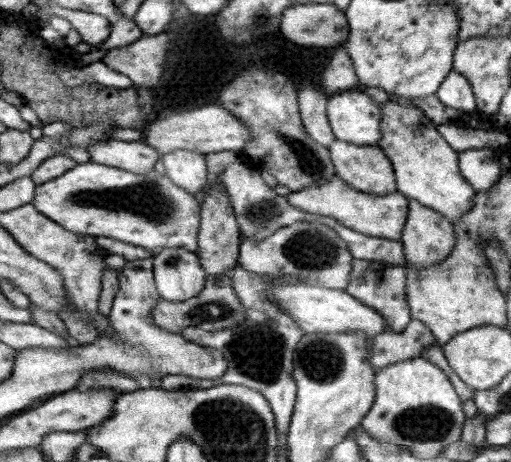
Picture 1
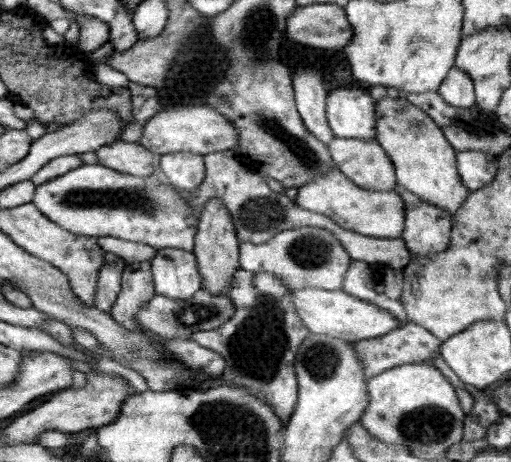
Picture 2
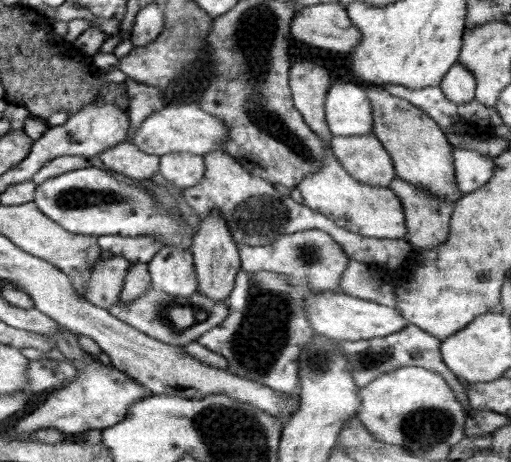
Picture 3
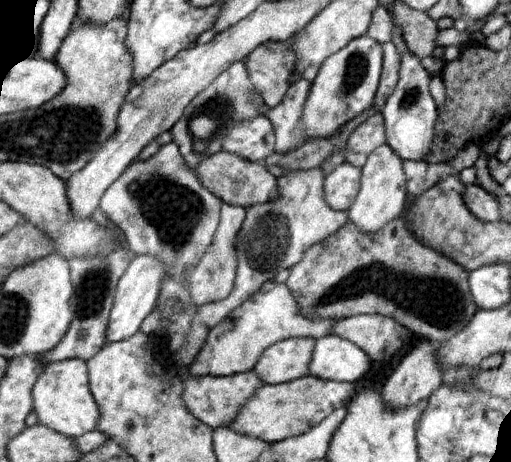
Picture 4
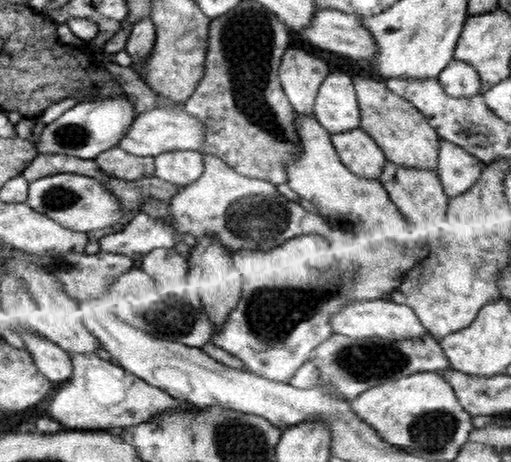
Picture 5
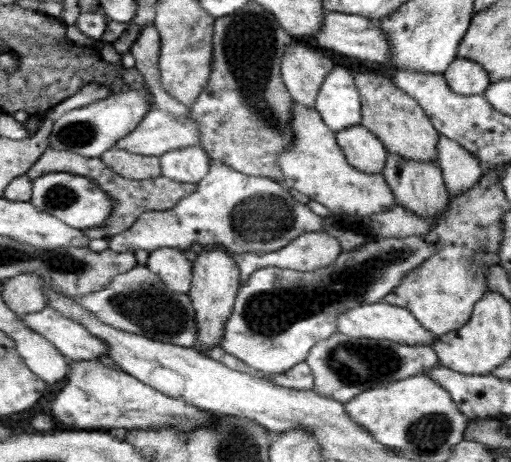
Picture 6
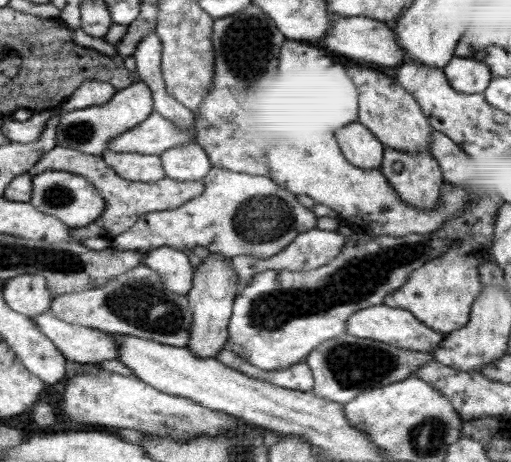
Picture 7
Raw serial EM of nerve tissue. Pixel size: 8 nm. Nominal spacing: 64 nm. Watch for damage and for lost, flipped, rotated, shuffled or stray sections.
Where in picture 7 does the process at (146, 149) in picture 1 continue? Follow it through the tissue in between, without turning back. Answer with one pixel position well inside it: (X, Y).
(137, 168)

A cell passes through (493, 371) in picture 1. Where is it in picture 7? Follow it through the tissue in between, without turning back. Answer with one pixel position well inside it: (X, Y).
(486, 339)

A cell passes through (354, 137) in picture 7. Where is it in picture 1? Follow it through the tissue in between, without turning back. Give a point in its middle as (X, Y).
(367, 168)

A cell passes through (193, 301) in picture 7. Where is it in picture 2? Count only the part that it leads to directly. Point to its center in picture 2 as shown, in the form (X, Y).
(217, 249)

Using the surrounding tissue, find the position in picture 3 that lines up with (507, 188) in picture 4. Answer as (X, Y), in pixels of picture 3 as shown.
(122, 13)

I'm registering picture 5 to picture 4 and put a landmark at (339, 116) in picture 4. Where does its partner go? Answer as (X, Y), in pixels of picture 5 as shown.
(114, 197)

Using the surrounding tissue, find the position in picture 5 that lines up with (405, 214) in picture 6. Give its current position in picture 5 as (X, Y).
(401, 216)

